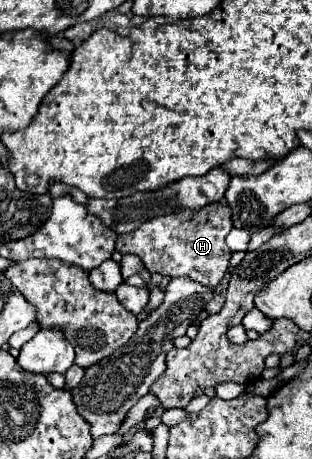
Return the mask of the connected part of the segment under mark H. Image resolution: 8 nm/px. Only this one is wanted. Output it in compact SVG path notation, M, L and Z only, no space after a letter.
M207 204L199 210L177 210L143 222L135 232L119 234L115 250L139 256L149 274L157 272L169 278L187 276L203 286L215 288L229 268L231 250L225 244L225 236L231 228L231 208L227 204Z

